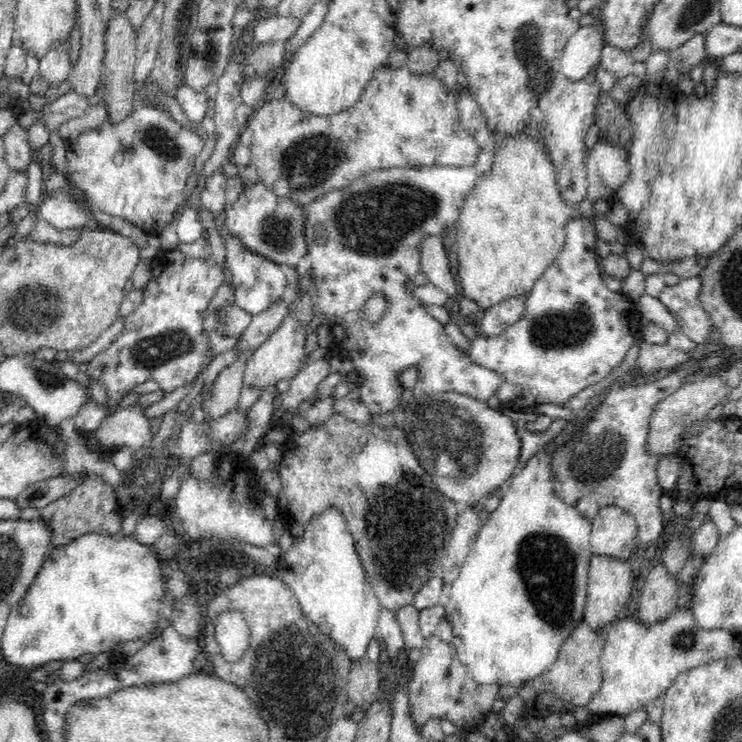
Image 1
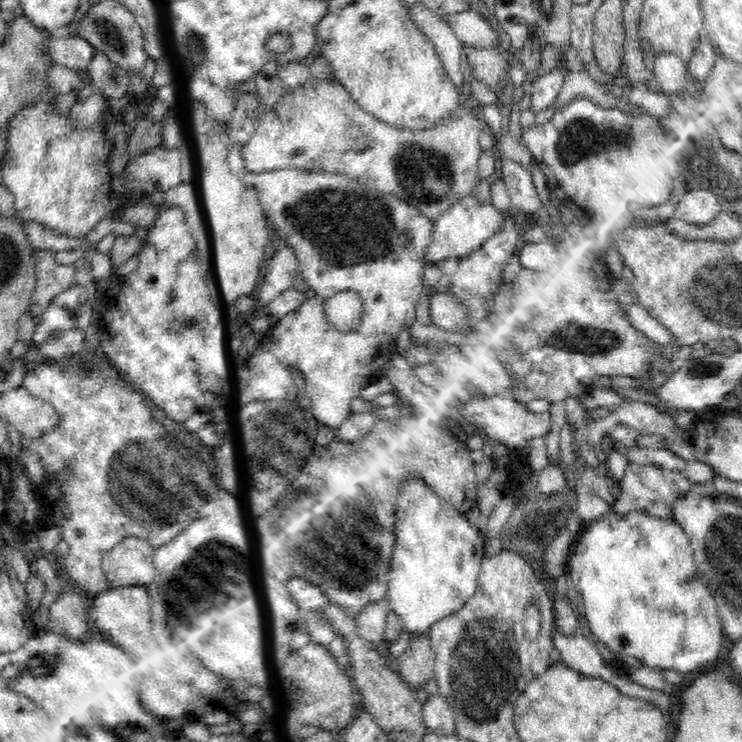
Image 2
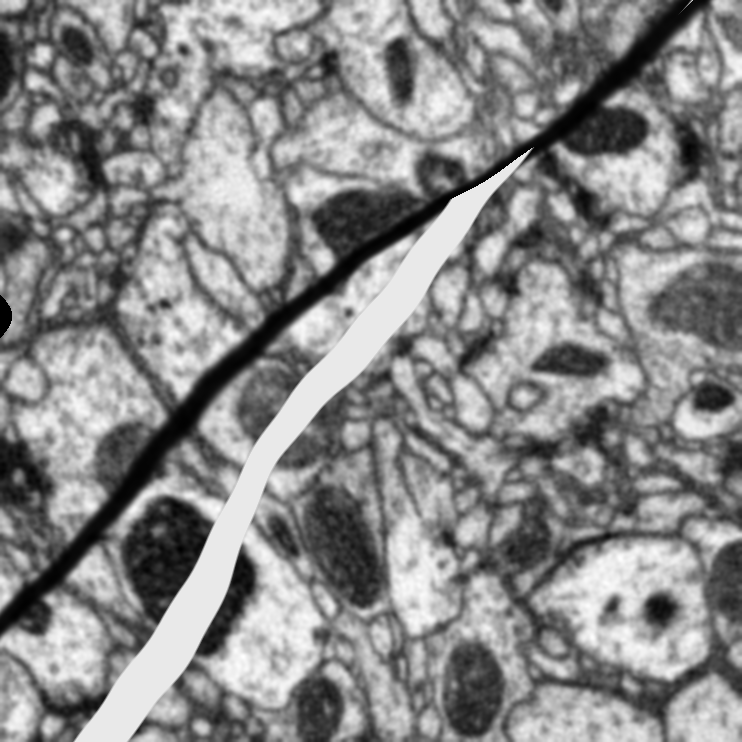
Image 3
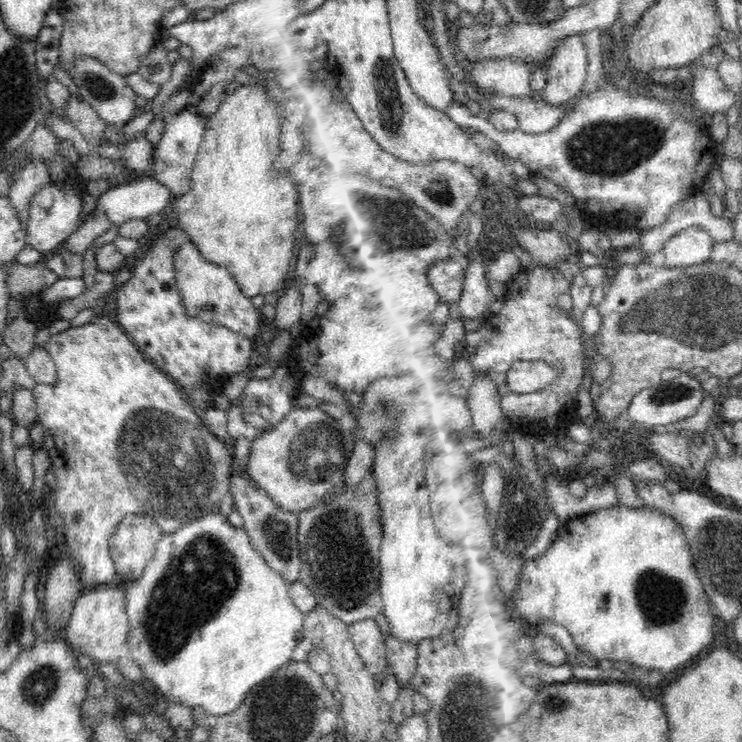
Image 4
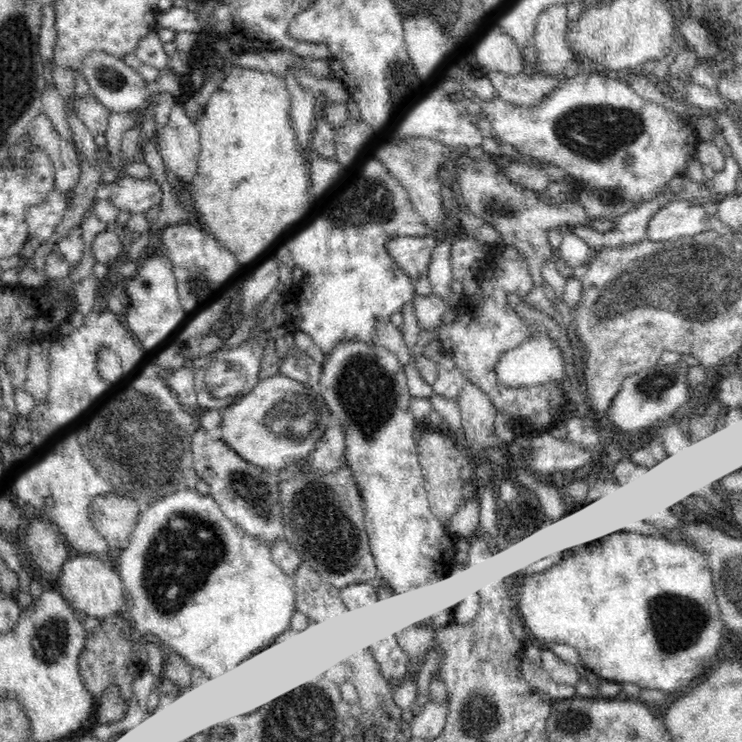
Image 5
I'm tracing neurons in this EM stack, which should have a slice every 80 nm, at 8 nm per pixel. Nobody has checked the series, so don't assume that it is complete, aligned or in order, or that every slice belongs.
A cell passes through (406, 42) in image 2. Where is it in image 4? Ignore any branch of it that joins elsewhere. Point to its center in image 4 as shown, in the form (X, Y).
(361, 54)

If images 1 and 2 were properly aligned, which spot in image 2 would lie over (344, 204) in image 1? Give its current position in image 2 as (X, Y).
(379, 207)

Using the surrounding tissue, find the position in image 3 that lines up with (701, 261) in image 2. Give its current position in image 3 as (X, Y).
(691, 272)

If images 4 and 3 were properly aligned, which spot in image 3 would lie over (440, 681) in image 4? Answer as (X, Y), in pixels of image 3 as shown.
(450, 663)

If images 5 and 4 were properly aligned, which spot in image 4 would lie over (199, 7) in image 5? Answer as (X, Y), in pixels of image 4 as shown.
(206, 22)

